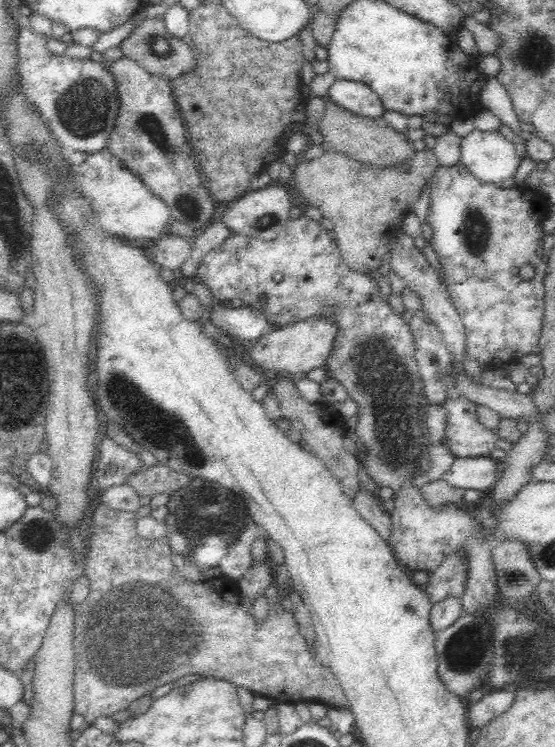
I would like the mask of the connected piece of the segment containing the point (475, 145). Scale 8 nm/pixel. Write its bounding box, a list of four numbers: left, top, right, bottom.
[460,129,521,184]

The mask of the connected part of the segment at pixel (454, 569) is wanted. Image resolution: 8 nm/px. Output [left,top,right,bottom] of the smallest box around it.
[422,552,469,604]

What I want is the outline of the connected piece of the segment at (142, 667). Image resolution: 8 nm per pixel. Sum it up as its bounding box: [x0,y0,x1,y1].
[72,503,349,725]

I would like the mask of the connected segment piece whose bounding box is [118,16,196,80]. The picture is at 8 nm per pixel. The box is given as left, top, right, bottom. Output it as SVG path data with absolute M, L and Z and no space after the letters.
M148 17L142 20L128 37L119 46L124 57L130 57L146 71L158 77L169 80L181 76L182 74L193 72L196 57L192 54L192 49L184 42L184 39L176 37L168 32L165 17Z

